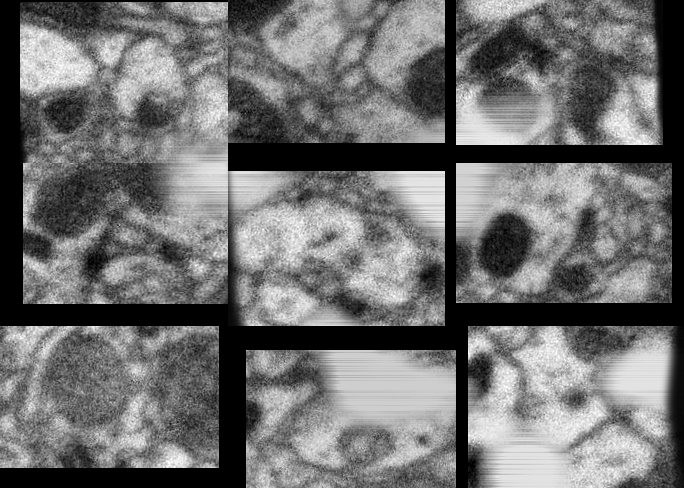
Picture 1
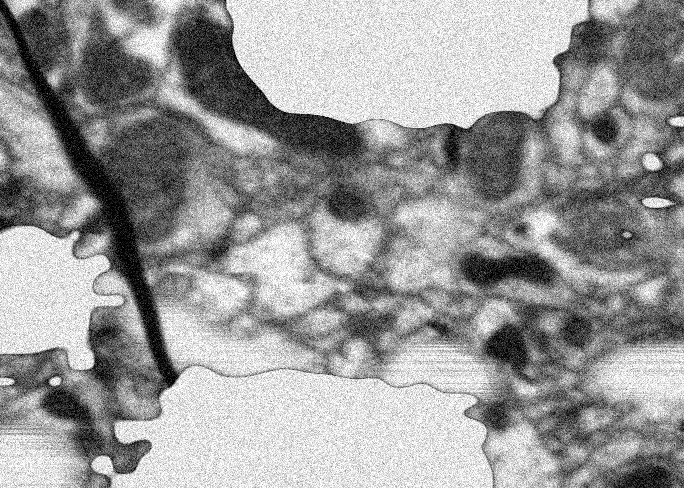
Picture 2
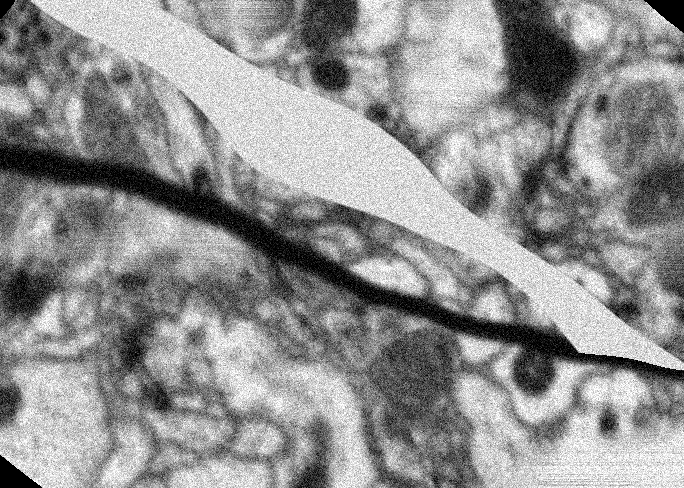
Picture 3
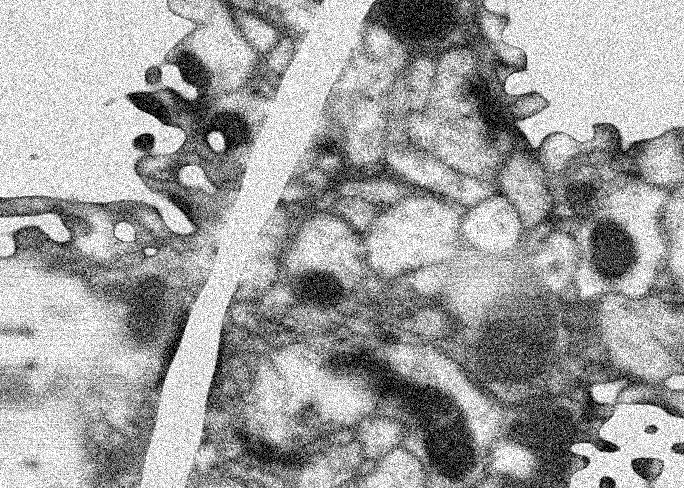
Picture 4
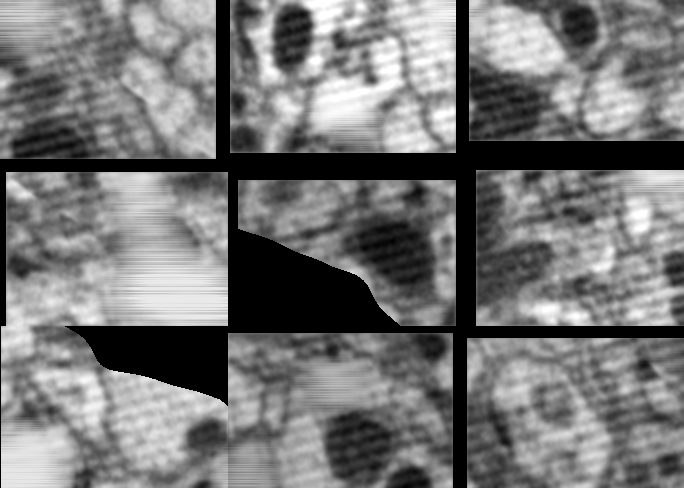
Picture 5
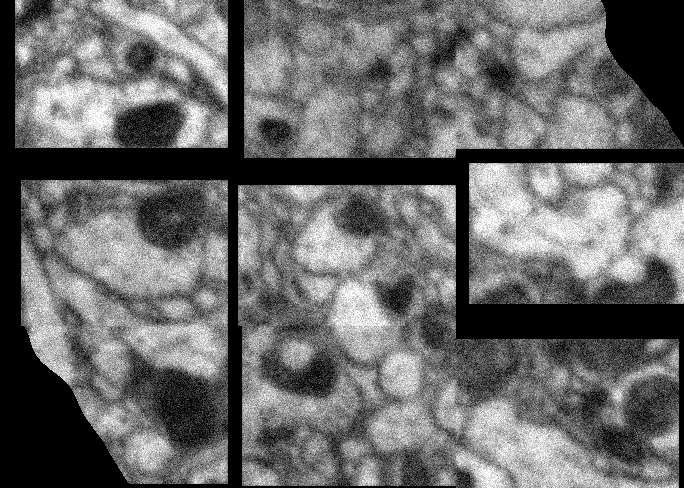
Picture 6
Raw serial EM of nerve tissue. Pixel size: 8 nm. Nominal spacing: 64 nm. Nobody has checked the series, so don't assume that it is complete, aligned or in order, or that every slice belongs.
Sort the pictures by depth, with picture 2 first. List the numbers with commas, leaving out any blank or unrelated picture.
2, 4, 3, 6, 1, 5

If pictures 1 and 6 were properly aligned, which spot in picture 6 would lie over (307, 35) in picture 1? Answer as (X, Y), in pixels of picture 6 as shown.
(195, 336)

